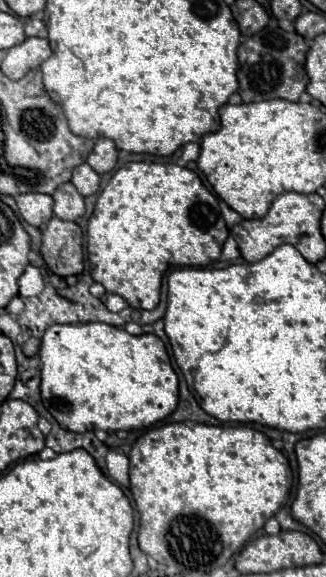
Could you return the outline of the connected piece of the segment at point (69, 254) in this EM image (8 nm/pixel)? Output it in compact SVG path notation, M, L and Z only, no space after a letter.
M54 216L42 232L40 254L52 274L60 278L78 276L84 268L80 226Z

